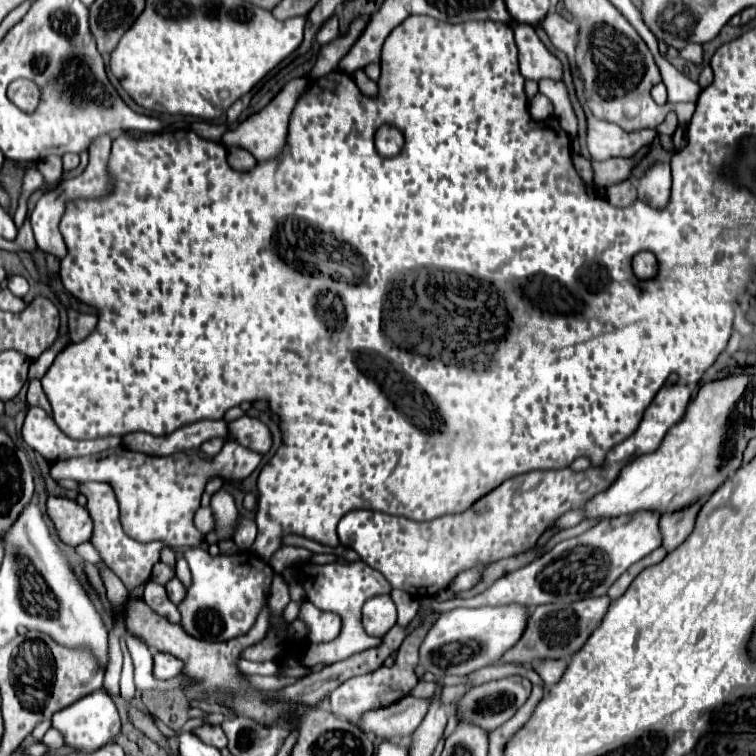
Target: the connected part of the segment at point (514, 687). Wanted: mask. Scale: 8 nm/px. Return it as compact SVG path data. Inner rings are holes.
M518 675L472 687L460 701L460 719L494 731L526 703L530 689L532 683Z

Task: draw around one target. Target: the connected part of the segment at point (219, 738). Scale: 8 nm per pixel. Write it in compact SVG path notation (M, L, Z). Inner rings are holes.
M202 725L202 727L196 729L194 733L196 733L204 743L214 745L214 747L218 747L218 749L224 749L224 747L228 745L228 739L226 739L226 735L224 735L224 731L222 731L220 725Z

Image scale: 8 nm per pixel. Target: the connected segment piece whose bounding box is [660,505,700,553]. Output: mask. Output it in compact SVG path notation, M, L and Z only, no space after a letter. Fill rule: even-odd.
M694 505L686 511L678 511L678 515L662 515L660 517L660 533L662 533L662 547L666 553L674 551L694 529L694 519L700 505Z

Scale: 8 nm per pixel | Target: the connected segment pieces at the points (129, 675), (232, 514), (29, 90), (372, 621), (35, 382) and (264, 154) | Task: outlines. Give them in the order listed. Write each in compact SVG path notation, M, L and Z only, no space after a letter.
M124 638L120 639L121 650L123 651L124 661L120 678L120 692L124 701L130 705L132 699L134 699L134 693L136 693L136 687L134 687L134 669L132 669L132 661L130 661L130 653L126 645Z
M220 489L218 493L212 495L210 507L212 507L212 511L216 511L218 531L212 533L212 535L206 535L206 543L216 543L218 539L228 539L230 531L234 527L234 521L238 517L238 509L236 509L234 497L226 489Z
M18 79L18 81L10 83L10 87L8 87L8 99L10 99L16 107L20 107L22 111L32 113L32 111L36 109L36 105L38 105L40 91L38 91L38 87L36 87L32 81L28 81L28 79Z
M378 595L368 599L362 607L362 623L368 635L384 637L396 623L396 607L390 595Z
M30 379L28 403L30 403L30 405L40 405L40 407L44 407L44 409L50 413L50 405L48 405L48 399L46 399L46 395L44 395L44 391L42 391L40 379Z
M292 79L284 85L284 89L256 115L250 115L244 123L240 123L236 129L230 129L224 133L222 137L222 145L226 147L242 147L246 151L250 151L256 161L270 161L274 157L278 157L284 151L286 139L288 139L288 125L290 125L290 115L298 103L298 99L308 91L308 79Z

